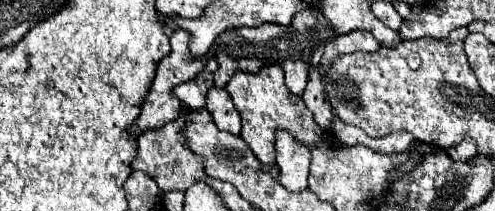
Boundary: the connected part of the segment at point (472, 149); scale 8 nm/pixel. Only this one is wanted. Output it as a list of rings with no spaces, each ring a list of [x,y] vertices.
[[[465,136],[457,146],[451,146],[451,148],[447,150],[447,154],[449,154],[453,160],[461,162],[461,160],[467,160],[467,158],[471,158],[471,156],[477,154],[477,144],[475,144],[473,138]]]

